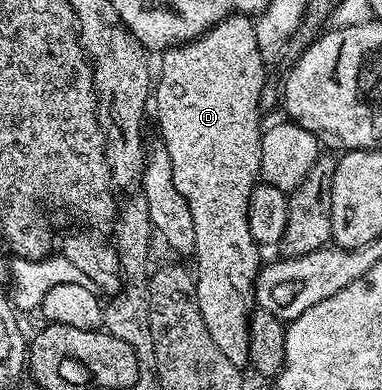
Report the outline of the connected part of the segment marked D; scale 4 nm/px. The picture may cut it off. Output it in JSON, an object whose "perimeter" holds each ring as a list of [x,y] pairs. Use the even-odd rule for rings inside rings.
{"perimeter":[[[250,16],[226,17],[195,40],[186,41],[183,45],[175,45],[166,50],[162,54],[163,66],[160,69],[158,66],[157,80],[153,85],[153,117],[155,113],[155,121],[159,124],[158,136],[165,143],[165,151],[169,151],[169,163],[173,163],[173,183],[177,183],[177,191],[181,191],[181,195],[185,195],[185,203],[189,203],[189,211],[193,215],[193,239],[195,240],[193,276],[195,279],[195,298],[199,304],[201,319],[205,319],[205,327],[209,327],[209,335],[213,335],[213,343],[217,343],[217,347],[221,347],[221,355],[225,355],[225,359],[229,359],[229,363],[240,367],[248,364],[248,349],[250,347],[248,320],[255,305],[255,280],[261,268],[261,260],[259,261],[261,247],[249,231],[247,208],[249,207],[251,192],[255,190],[261,177],[259,164],[261,163],[263,129],[261,124],[259,125],[259,113],[261,114],[259,99],[263,94],[264,85],[268,84],[269,81],[269,77],[267,77],[267,66],[269,65],[258,47],[254,27],[255,22]]]}

